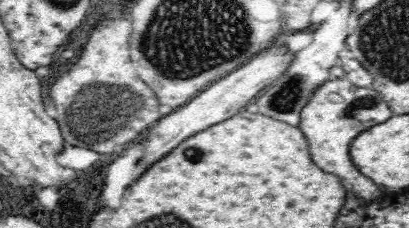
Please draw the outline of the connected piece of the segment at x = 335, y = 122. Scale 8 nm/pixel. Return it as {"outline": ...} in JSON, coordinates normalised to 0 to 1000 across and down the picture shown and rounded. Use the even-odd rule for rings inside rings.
{"outline":[[[844,338],[802,346],[765,386],[758,430],[733,482],[733,526],[726,544],[748,596],[748,623],[758,640],[758,675],[792,754],[826,763],[831,781],[846,781],[861,807],[858,842],[866,873],[885,899],[929,886],[939,855],[934,833],[910,789],[892,772],[880,772],[870,754],[870,728],[861,719],[853,680],[853,640],[861,610],[900,553],[929,544],[944,518],[954,518],[954,461],[907,382],[866,377]],[[863,789],[863,798],[853,794]]]}

